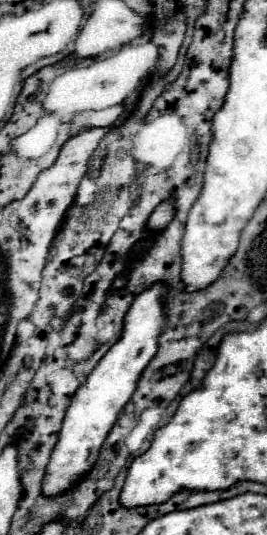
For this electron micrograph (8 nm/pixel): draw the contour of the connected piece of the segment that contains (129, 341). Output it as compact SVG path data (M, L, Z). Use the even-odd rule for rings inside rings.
M156 283L154 287L146 289L142 295L134 299L126 315L124 333L120 341L114 347L110 347L110 351L102 357L102 361L88 375L82 387L74 393L74 399L66 411L64 425L60 429L60 439L46 467L46 475L42 481L44 497L58 497L58 495L74 491L84 481L86 473L92 471L94 463L98 461L100 447L106 441L116 419L120 417L124 405L132 397L140 373L158 351L158 335L164 329L162 297L166 295L166 291L168 289L162 283Z

